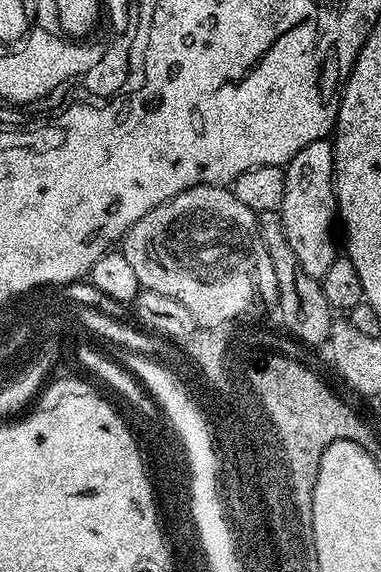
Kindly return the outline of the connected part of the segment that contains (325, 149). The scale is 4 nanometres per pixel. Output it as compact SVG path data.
M328 139L310 141L284 167L284 200L279 209L284 232L298 257L298 265L310 277L320 280L330 269L338 254L332 240L332 219L337 218L336 209L336 152Z

